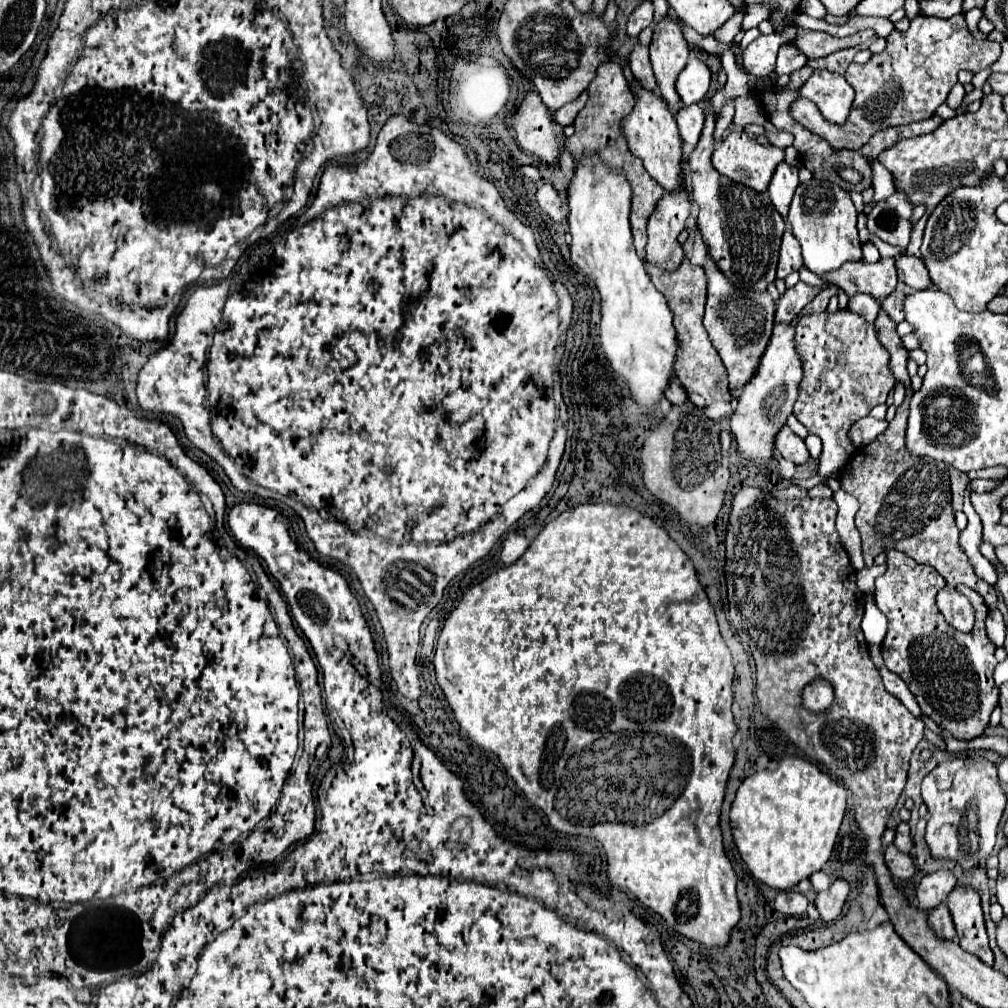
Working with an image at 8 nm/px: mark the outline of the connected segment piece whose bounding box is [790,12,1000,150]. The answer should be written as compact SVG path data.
M964 14L952 18L916 16L906 32L892 30L886 50L874 54L870 62L852 62L845 78L855 91L852 112L846 124L830 124L822 118L816 104L808 98L798 98L790 104L790 116L810 132L828 140L836 150L860 150L874 132L888 126L902 126L930 118L946 100L952 86L958 82L960 70L980 72L994 64L1000 56L1000 44L990 40L974 40L966 28Z

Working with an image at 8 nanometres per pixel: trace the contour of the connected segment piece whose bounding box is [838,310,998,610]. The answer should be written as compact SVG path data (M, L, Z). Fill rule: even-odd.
M880 310L874 326L878 330L880 344L890 354L890 364L888 364L890 372L898 382L904 384L906 398L902 406L898 406L898 412L894 420L888 424L886 432L880 434L868 446L858 448L854 452L852 462L848 462L838 476L842 490L852 494L860 502L860 510L856 514L856 528L862 534L866 566L872 566L878 554L890 548L898 548L906 552L910 558L920 560L920 564L928 564L936 568L950 586L958 586L958 584L970 586L986 600L990 610L996 610L998 594L994 586L976 578L966 554L958 546L960 532L954 524L948 466L944 462L934 460L934 470L910 470L912 466L916 466L916 462L912 462L912 458L904 448L904 432L906 432L906 420L910 412L910 398L914 394L910 376L906 370L908 350L902 346L902 340L896 334L896 324L888 318L886 312Z

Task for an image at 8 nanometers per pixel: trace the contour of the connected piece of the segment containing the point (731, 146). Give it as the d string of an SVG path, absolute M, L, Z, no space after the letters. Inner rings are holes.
M742 130L730 132L712 152L712 166L722 176L728 176L730 180L736 180L756 192L764 192L768 188L768 182L770 182L774 168L780 160L784 160L784 150L780 150L776 146L762 146Z

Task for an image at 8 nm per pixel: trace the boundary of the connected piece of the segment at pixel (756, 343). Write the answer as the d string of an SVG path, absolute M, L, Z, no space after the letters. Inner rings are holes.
M710 258L706 260L704 270L708 276L708 302L704 314L704 328L728 370L730 390L734 396L738 396L742 384L746 384L746 380L750 380L750 376L754 374L754 364L758 364L758 356L762 356L762 352L766 350L774 324L776 304L768 292L764 294L738 292L722 276L722 272L716 268L716 264Z

